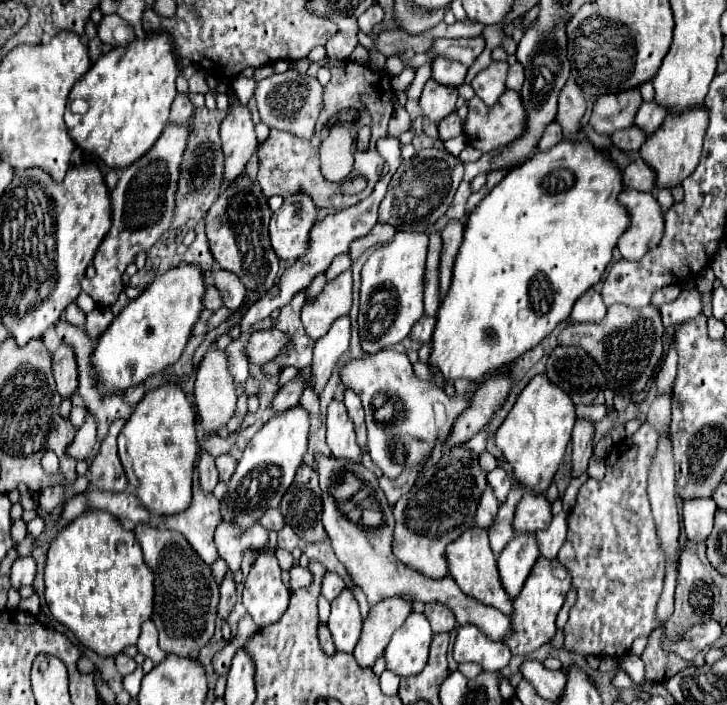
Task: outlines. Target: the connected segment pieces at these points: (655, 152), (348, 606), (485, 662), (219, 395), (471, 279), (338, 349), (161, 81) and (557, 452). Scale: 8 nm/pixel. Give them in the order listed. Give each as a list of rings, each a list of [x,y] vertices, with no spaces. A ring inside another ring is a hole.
[[[705,105],[697,109],[687,109],[683,113],[669,113],[661,127],[647,137],[639,155],[641,159],[657,171],[657,187],[673,187],[693,173],[693,167],[699,163],[701,143],[705,137],[705,125],[709,125],[709,109]]]
[[[343,589],[343,593],[331,601],[331,615],[329,615],[327,625],[333,635],[337,651],[353,653],[353,649],[361,637],[363,621],[359,615],[357,599],[353,597],[353,593],[349,589]]]
[[[461,625],[453,645],[457,663],[477,663],[483,671],[501,671],[511,661],[511,651],[505,643],[487,639],[475,625]]]
[[[209,349],[199,365],[195,381],[195,405],[205,429],[215,433],[235,413],[237,391],[227,371],[225,351]]]
[[[561,141],[561,143],[557,143],[557,147],[549,149],[547,153],[529,157],[525,163],[513,167],[503,177],[503,181],[471,211],[471,217],[469,217],[469,223],[467,223],[467,229],[463,235],[463,243],[461,243],[457,259],[455,259],[451,289],[437,313],[437,325],[435,325],[435,333],[431,339],[433,353],[431,353],[429,365],[433,369],[441,371],[447,381],[455,381],[459,377],[475,381],[481,375],[485,375],[493,369],[499,369],[501,365],[511,363],[517,357],[521,357],[525,351],[533,349],[543,337],[547,337],[557,327],[557,323],[567,319],[567,315],[573,309],[573,303],[585,291],[589,291],[595,283],[601,281],[601,277],[613,257],[613,249],[617,247],[617,239],[621,239],[623,231],[629,227],[629,211],[627,211],[627,207],[621,207],[621,203],[619,203],[621,191],[623,191],[623,179],[621,179],[619,167],[607,153],[595,149],[595,145],[591,141]]]
[[[347,315],[335,319],[327,335],[317,339],[313,349],[313,367],[311,367],[311,383],[317,393],[331,377],[339,357],[349,349],[349,339],[351,339],[351,321]]]
[[[153,33],[143,39],[137,37],[127,45],[119,45],[111,49],[109,53],[101,55],[71,89],[71,95],[69,95],[71,109],[67,107],[67,113],[65,113],[69,135],[81,149],[101,157],[107,163],[107,167],[123,169],[131,165],[133,161],[137,161],[137,157],[145,155],[151,149],[151,145],[155,143],[155,139],[161,135],[163,127],[169,121],[169,107],[177,95],[177,89],[175,89],[177,73],[179,73],[177,57],[167,33]]]
[[[535,375],[517,397],[517,403],[495,433],[495,445],[513,465],[515,479],[533,493],[545,491],[565,455],[575,423],[575,405],[559,387],[553,387],[545,375]]]

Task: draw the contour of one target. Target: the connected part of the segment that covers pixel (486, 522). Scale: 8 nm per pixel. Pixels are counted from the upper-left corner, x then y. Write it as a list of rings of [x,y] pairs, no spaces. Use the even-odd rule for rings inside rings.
[[[487,487],[483,497],[481,497],[481,503],[477,507],[477,515],[475,515],[475,521],[477,521],[477,527],[481,529],[489,529],[493,525],[493,519],[499,511],[499,503],[497,503],[497,497],[493,495],[493,489]]]

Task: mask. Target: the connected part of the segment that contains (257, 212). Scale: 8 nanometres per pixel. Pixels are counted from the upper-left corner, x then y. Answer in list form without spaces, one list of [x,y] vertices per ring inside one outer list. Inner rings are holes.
[[[247,173],[229,183],[205,217],[205,231],[215,261],[223,269],[239,275],[249,291],[259,291],[261,295],[273,287],[279,271],[279,257],[269,241],[269,217],[267,197]]]

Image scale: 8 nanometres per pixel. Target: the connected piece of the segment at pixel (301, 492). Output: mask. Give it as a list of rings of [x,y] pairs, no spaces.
[[[301,465],[281,499],[281,511],[285,523],[305,541],[321,543],[325,539],[325,527],[321,523],[321,487],[317,471]]]

